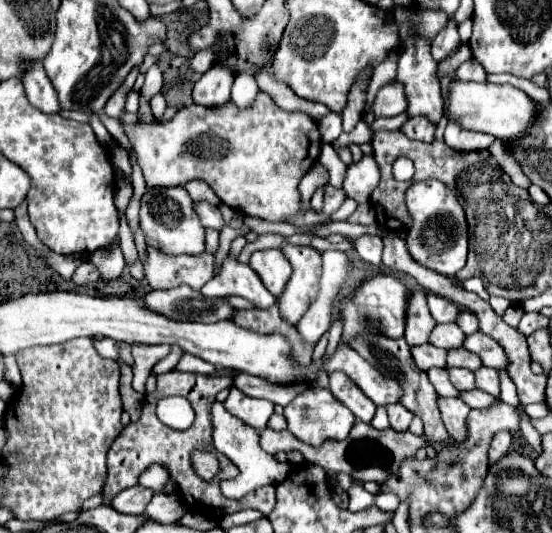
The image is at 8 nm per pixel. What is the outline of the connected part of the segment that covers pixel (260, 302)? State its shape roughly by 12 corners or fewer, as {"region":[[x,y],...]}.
{"region":[[237,257],[223,259],[221,273],[201,293],[239,295],[259,309],[275,305],[259,275]]}

